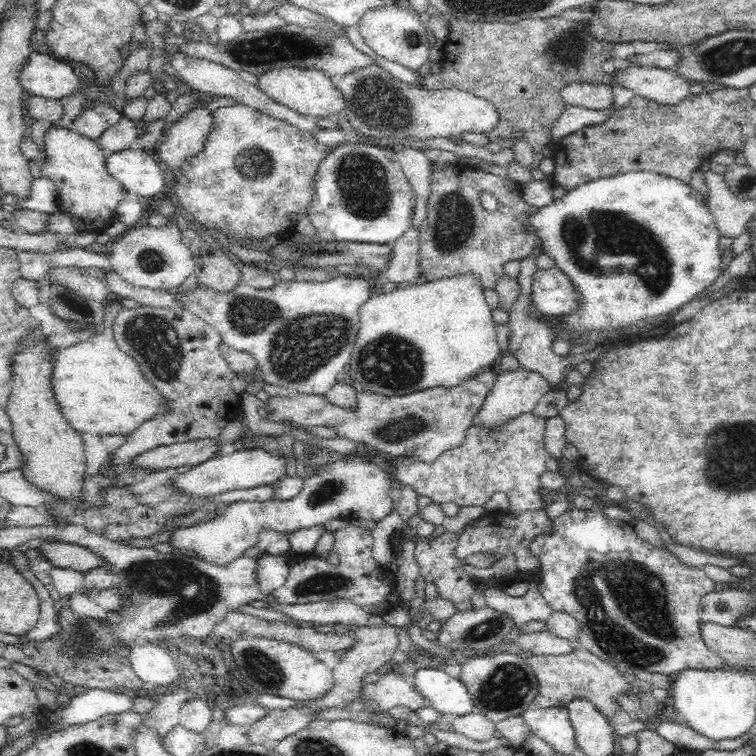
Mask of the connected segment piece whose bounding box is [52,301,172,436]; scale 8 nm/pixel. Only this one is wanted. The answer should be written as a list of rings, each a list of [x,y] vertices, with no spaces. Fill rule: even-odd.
[[[125,301],[104,304],[102,334],[57,349],[54,354],[52,386],[64,417],[78,432],[100,436],[104,434],[126,436],[146,420],[169,414],[172,407],[166,394],[148,381],[138,361],[118,347],[114,340],[114,319],[118,312],[129,304]]]

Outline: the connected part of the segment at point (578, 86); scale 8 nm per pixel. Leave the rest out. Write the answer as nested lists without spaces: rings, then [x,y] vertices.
[[[572,82],[561,89],[566,106],[581,106],[606,112],[614,108],[614,96],[606,82]]]

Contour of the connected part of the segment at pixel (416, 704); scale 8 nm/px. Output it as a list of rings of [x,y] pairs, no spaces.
[[[396,669],[382,673],[374,683],[363,683],[359,700],[380,713],[388,712],[390,708],[398,705],[416,710],[427,704],[415,691],[412,677],[399,674]]]

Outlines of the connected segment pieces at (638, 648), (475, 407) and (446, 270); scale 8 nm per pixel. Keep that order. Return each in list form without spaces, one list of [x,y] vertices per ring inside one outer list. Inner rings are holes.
[[[573,506],[564,512],[561,516],[558,516],[553,521],[555,534],[550,537],[539,537],[535,539],[535,542],[531,545],[531,554],[536,556],[541,563],[540,577],[537,582],[542,591],[544,600],[550,605],[550,608],[555,610],[564,610],[568,614],[572,615],[579,624],[579,642],[582,644],[584,650],[588,650],[591,654],[600,657],[602,660],[610,663],[616,669],[627,672],[628,674],[642,674],[642,673],[654,673],[658,674],[674,674],[674,672],[682,672],[684,669],[694,670],[727,670],[728,672],[738,672],[739,667],[730,665],[730,663],[724,662],[722,657],[710,650],[704,643],[701,634],[701,622],[698,618],[698,607],[705,601],[705,598],[710,592],[714,592],[714,581],[706,575],[704,570],[696,568],[694,566],[687,566],[680,563],[672,553],[665,551],[662,548],[657,548],[638,538],[635,528],[631,522],[622,522],[622,520],[610,520],[604,516],[604,512],[600,512],[596,507],[590,510],[578,510]]]
[[[492,368],[466,379],[458,386],[434,387],[397,397],[363,390],[357,393],[358,406],[354,410],[338,408],[325,400],[323,395],[292,392],[288,397],[271,396],[262,411],[269,420],[291,426],[331,428],[339,438],[362,443],[368,449],[389,454],[393,460],[396,456],[416,455],[422,461],[431,463],[444,451],[462,442],[466,429],[474,424],[474,416],[494,388],[498,375],[498,369]]]
[[[433,162],[427,217],[419,226],[419,278],[424,282],[433,281],[474,271],[482,279],[482,287],[495,289],[504,275],[503,264],[519,261],[537,251],[537,236],[530,222],[534,207],[526,204],[520,186],[506,176],[479,170],[460,171],[452,164]],[[482,192],[498,200],[496,210],[488,211],[482,206]]]

